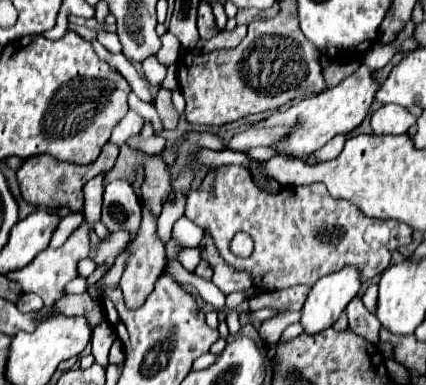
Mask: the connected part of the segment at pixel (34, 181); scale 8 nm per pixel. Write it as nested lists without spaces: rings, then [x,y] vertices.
[[[109,143],[105,145],[105,149],[101,149],[101,155],[89,163],[89,165],[73,165],[69,161],[59,161],[55,157],[49,155],[37,155],[37,157],[29,157],[21,163],[21,167],[17,169],[17,181],[19,181],[19,189],[21,195],[25,199],[25,203],[29,203],[33,209],[43,209],[49,213],[79,213],[83,209],[83,185],[95,177],[101,171],[109,171],[115,165],[115,159],[119,155],[119,147]]]

